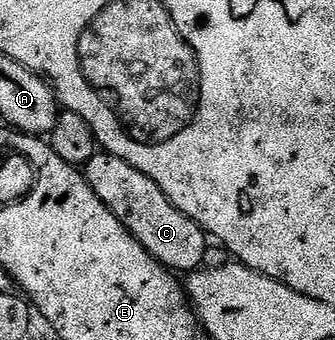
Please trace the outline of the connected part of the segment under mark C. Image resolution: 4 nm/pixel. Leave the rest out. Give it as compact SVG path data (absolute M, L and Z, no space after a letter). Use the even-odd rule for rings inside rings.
M96 153L84 164L86 182L104 201L104 205L125 227L132 237L144 245L154 259L169 267L175 273L193 273L203 266L208 236L202 226L192 221L144 173L140 173L128 161L109 153Z

